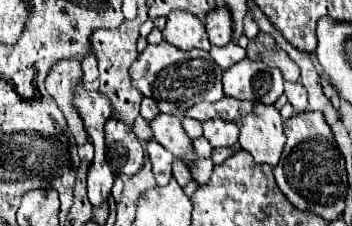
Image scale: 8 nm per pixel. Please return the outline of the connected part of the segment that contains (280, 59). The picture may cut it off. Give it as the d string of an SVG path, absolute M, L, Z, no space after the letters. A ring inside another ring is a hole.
M259 32L257 38L249 40L247 58L259 60L259 62L263 62L267 66L279 68L283 72L283 78L289 80L289 82L299 80L299 66L289 58L289 54L285 50L279 48L279 44L275 42L275 38L271 34Z

